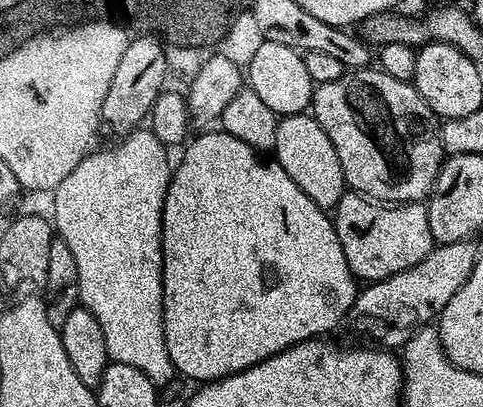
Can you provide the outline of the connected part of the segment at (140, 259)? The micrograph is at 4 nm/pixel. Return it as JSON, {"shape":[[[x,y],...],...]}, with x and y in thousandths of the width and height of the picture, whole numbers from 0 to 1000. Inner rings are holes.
{"shape":[[[280,319],[259,337],[255,354],[244,354],[238,364],[228,364],[222,373],[188,371],[161,405],[124,457],[110,464],[112,482],[112,531],[108,548],[118,577],[133,595],[141,595],[141,614],[157,631],[157,663],[161,666],[161,732],[168,754],[180,757],[207,791],[207,811],[215,811],[215,850],[224,860],[228,885],[240,894],[263,894],[282,899],[290,919],[306,919],[306,929],[321,948],[337,948],[364,924],[356,880],[348,880],[348,850],[340,840],[340,791],[335,789],[335,509],[344,469],[352,455],[356,430],[356,393],[346,356],[323,339],[323,329],[308,319]]]}

